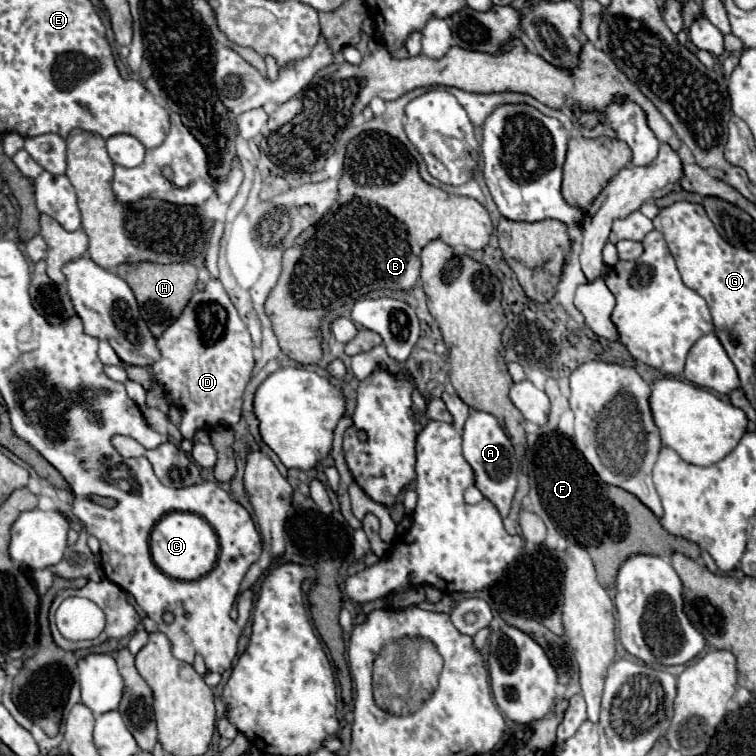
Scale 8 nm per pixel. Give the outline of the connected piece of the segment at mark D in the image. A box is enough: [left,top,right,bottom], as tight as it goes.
[151,280,255,452]

